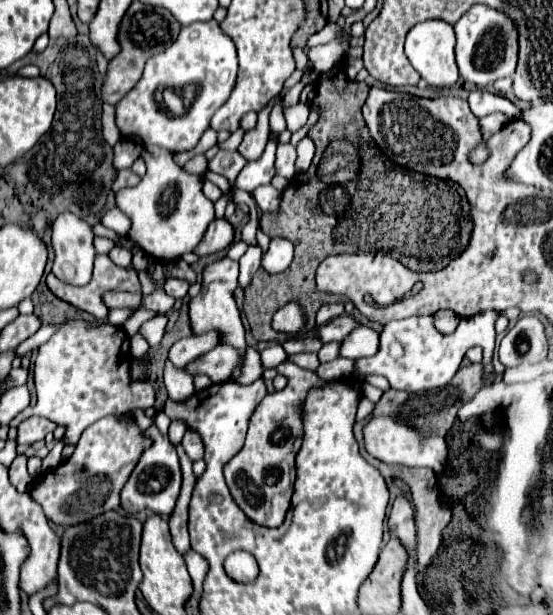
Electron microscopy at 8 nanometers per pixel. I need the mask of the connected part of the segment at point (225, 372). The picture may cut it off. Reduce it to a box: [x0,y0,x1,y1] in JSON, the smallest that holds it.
[185,345,241,383]

